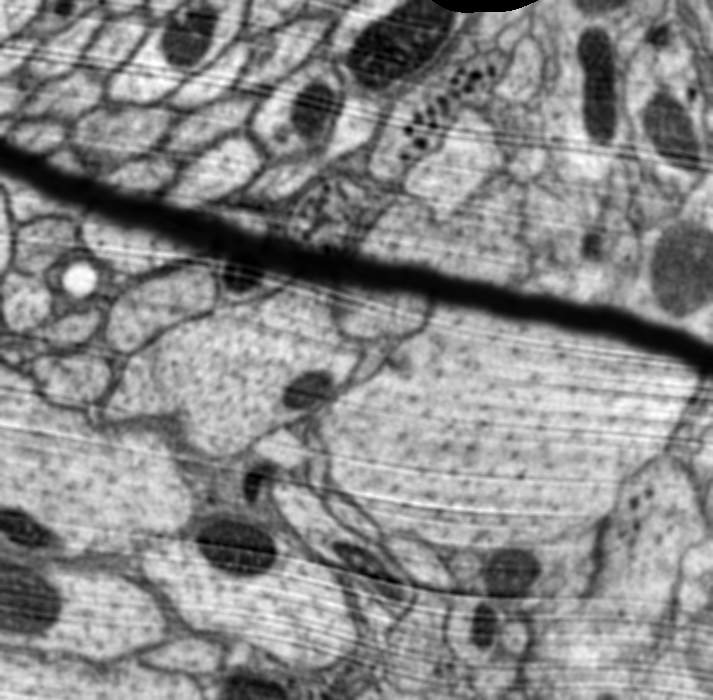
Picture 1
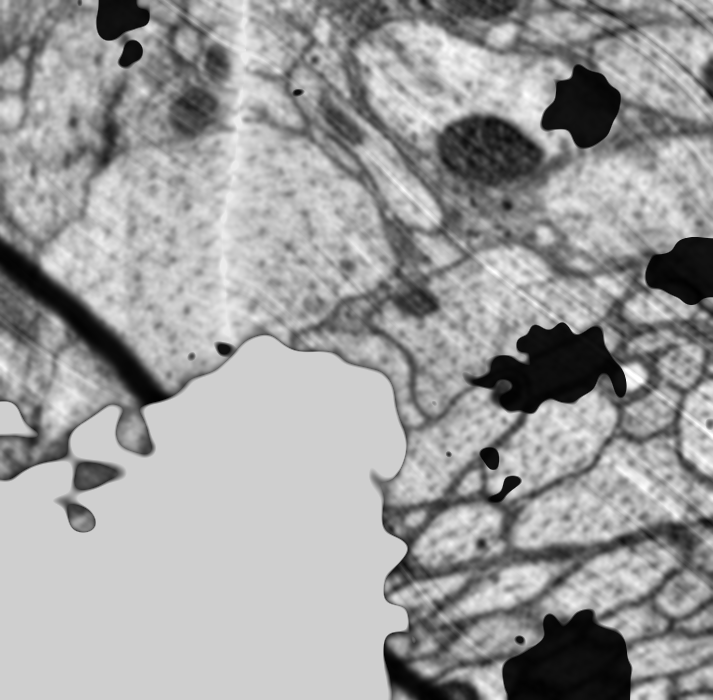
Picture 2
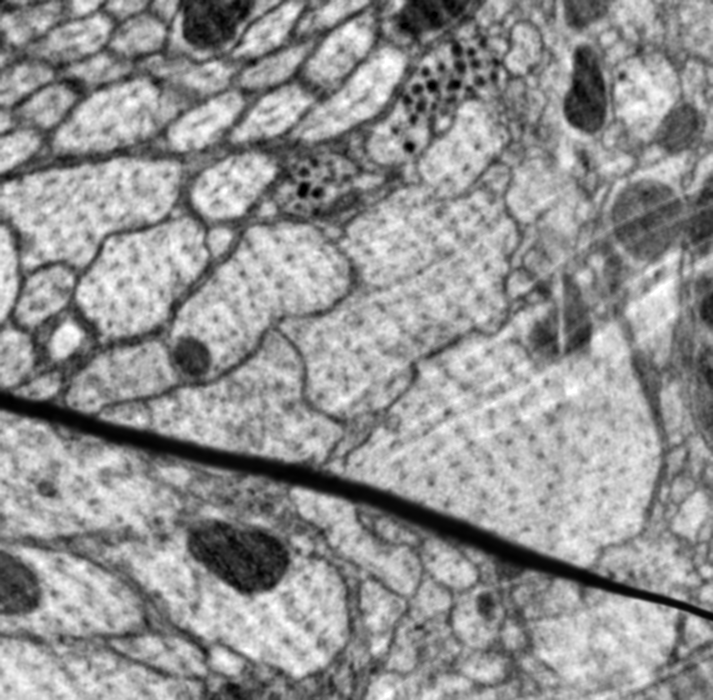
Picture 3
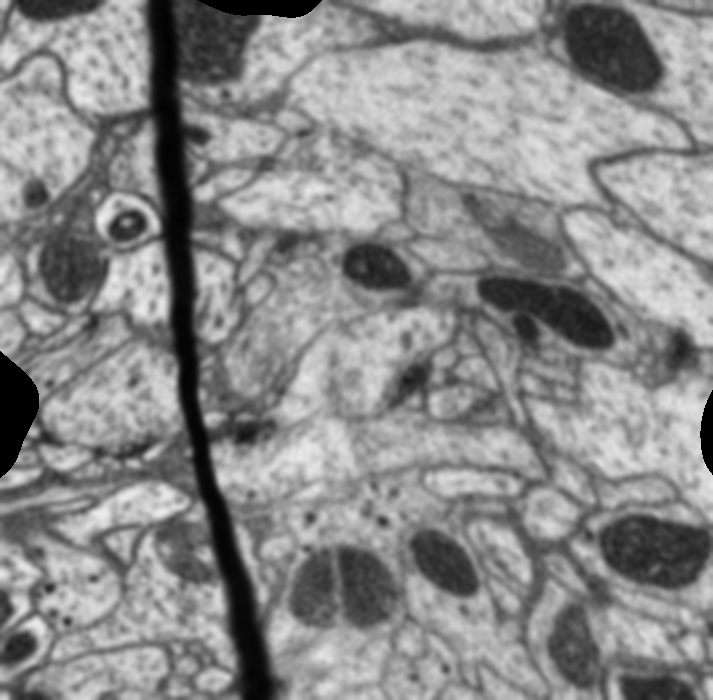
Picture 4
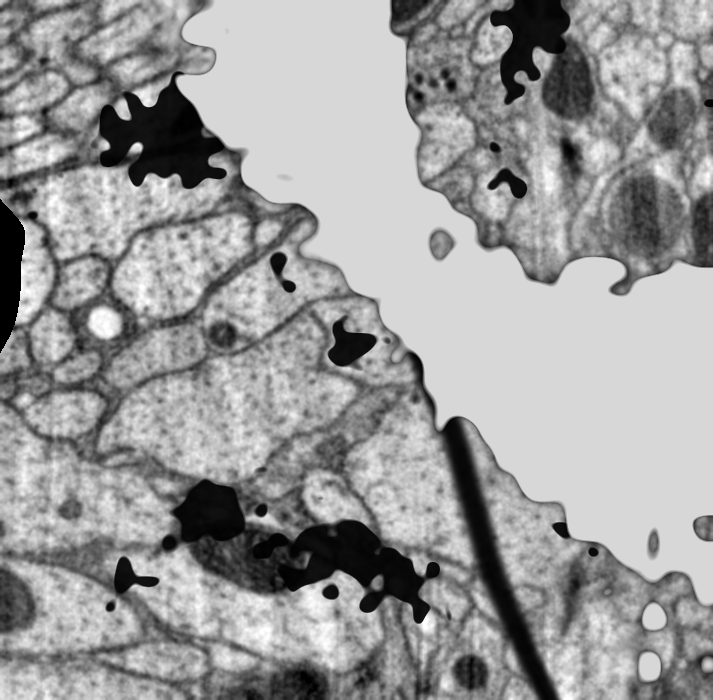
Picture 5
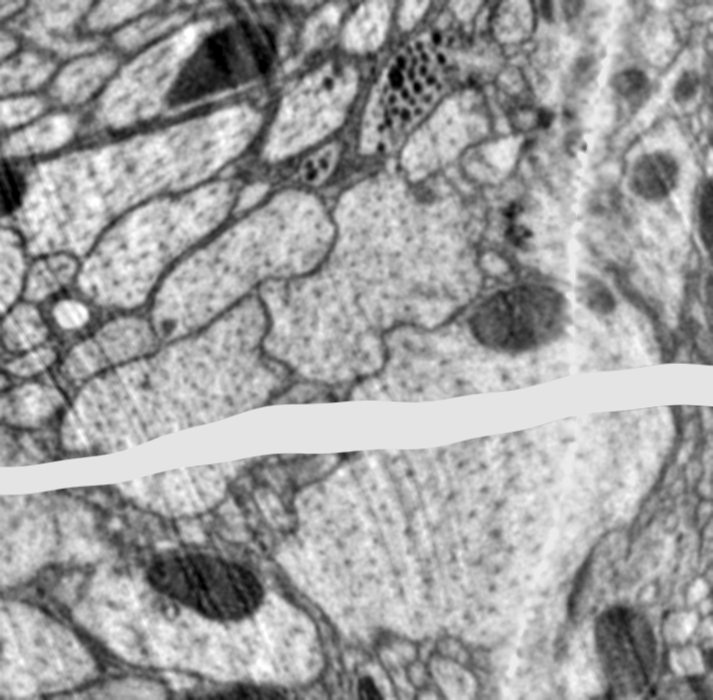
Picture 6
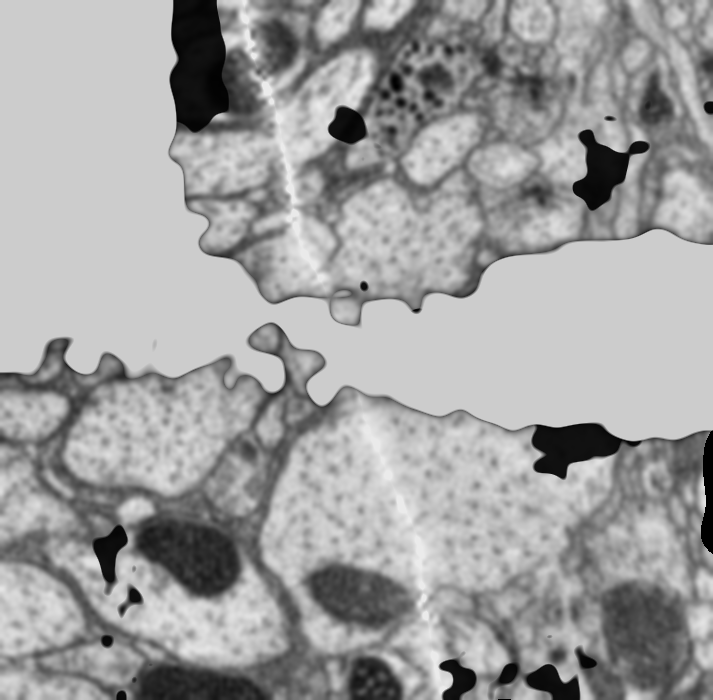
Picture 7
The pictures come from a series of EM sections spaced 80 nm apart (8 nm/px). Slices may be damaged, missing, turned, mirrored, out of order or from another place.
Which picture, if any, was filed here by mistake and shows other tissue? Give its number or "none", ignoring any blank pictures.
4

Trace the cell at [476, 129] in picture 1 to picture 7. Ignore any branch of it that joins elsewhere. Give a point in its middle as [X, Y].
[440, 145]

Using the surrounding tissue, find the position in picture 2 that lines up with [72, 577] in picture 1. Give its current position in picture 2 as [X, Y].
[681, 101]

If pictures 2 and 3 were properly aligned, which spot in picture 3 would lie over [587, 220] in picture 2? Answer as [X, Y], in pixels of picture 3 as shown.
[144, 482]

